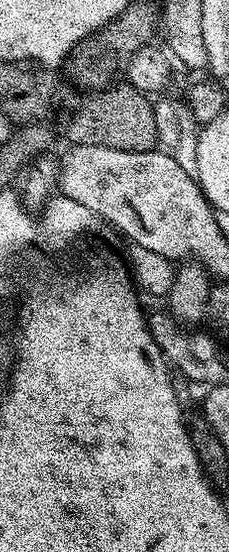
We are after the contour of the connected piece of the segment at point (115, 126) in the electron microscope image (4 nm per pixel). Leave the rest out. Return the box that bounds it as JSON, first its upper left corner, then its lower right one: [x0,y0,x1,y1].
[65,83,157,153]

